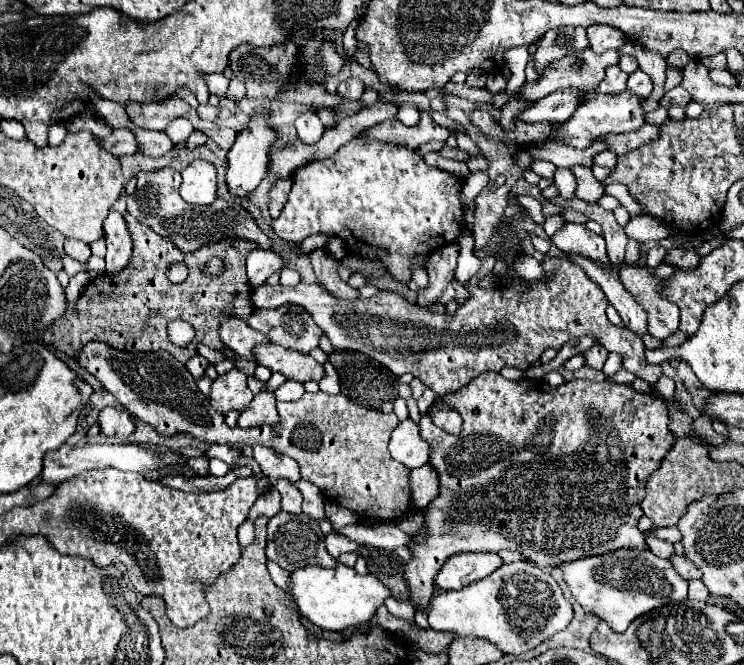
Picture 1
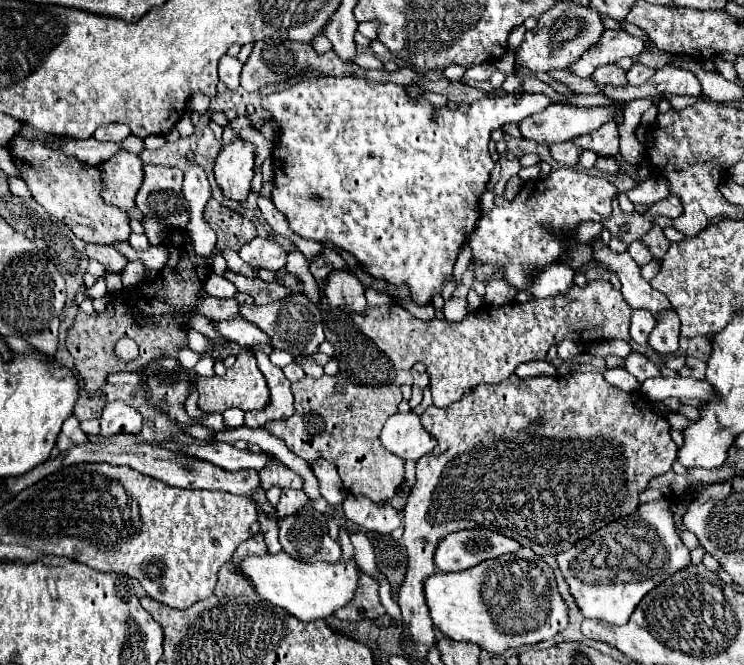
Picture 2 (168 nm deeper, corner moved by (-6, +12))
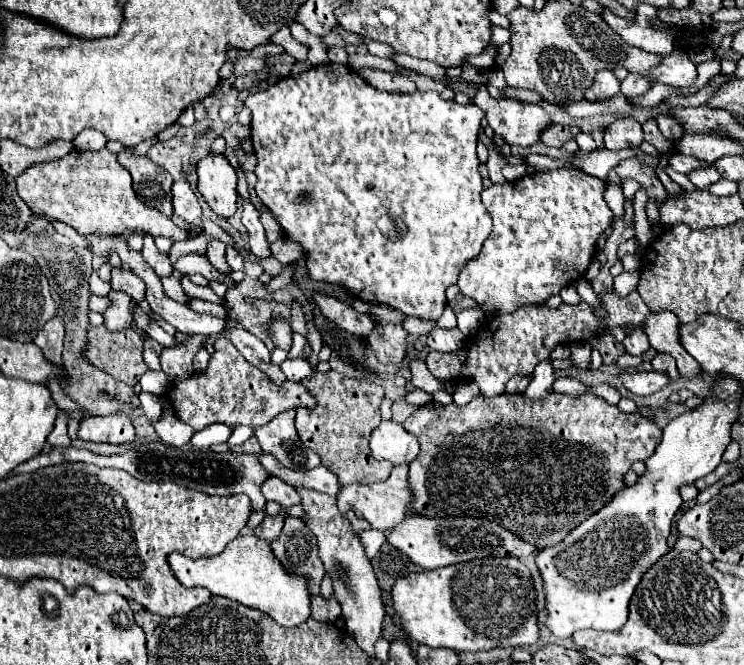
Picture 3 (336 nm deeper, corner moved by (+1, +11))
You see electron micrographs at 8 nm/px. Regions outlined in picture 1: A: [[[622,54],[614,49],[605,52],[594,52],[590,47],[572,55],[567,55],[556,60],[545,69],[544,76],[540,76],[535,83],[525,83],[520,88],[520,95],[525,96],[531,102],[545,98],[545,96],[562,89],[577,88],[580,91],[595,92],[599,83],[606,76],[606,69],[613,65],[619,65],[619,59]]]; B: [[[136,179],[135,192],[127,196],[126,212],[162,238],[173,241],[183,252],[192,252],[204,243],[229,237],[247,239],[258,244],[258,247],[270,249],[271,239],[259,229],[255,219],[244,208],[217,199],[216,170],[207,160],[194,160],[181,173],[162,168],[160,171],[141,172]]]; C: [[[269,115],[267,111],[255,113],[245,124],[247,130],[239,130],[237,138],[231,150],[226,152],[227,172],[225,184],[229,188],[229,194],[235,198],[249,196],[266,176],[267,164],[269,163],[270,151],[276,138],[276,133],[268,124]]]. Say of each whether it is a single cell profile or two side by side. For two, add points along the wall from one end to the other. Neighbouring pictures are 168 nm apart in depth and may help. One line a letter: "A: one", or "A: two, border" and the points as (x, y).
A: one
B: two, border (181, 173), (179, 194), (186, 203), (208, 205), (216, 199)
C: one

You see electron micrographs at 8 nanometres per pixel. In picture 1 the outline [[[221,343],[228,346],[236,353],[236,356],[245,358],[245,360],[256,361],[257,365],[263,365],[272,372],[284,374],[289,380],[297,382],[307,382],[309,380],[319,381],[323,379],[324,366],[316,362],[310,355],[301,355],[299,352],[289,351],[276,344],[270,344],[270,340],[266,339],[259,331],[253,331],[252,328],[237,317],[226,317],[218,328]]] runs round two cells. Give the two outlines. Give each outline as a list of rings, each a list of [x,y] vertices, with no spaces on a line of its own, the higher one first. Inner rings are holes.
[[[226,317],[218,328],[221,343],[228,346],[236,353],[236,356],[245,358],[245,360],[254,361],[252,350],[258,344],[269,344],[270,340],[266,339],[259,331],[253,331],[252,328],[237,317]]]
[[[258,344],[252,354],[257,365],[263,365],[272,372],[284,374],[289,380],[307,382],[323,379],[324,366],[310,355],[289,351],[276,344]]]

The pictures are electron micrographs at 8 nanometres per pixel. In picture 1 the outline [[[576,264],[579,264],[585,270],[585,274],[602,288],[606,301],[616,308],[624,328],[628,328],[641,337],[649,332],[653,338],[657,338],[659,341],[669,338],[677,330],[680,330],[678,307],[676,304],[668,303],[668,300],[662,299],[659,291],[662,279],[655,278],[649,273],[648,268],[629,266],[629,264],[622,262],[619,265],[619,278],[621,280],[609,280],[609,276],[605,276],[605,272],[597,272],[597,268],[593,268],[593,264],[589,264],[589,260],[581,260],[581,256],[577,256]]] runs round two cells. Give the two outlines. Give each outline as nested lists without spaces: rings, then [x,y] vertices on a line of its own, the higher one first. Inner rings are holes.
[[[577,256],[576,264],[579,264],[585,270],[585,274],[602,288],[606,301],[616,308],[624,328],[628,328],[641,337],[648,332],[645,311],[642,311],[621,280],[609,280],[609,276],[605,276],[605,272],[597,272],[597,268],[593,268],[593,264],[589,264],[589,260],[581,260],[581,256]]]
[[[622,262],[619,265],[619,278],[621,283],[625,286],[625,289],[630,292],[630,295],[633,296],[633,299],[638,302],[642,311],[646,313],[646,319],[648,323],[648,332],[657,338],[659,341],[663,341],[669,336],[674,335],[677,330],[680,330],[680,311],[676,304],[668,303],[668,300],[662,299],[660,294],[660,285],[662,279],[655,278],[652,274],[649,273],[648,268],[639,268],[639,266],[629,266]]]

